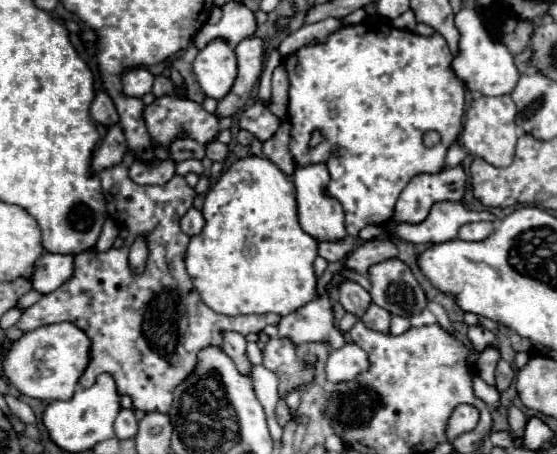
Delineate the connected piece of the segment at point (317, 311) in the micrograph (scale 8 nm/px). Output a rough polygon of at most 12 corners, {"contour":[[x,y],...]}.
{"contour":[[333,274],[327,290],[277,324],[295,346],[345,344],[335,326],[331,292],[347,278]]}

